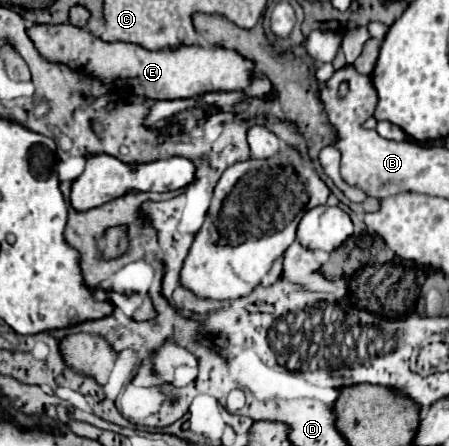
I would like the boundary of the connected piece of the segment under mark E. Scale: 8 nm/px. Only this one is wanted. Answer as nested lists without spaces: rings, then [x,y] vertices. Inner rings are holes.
[[[36,25],[28,29],[30,39],[42,57],[56,63],[66,63],[70,67],[82,67],[88,75],[114,81],[118,77],[126,79],[134,93],[148,99],[178,99],[196,97],[206,91],[236,91],[250,87],[250,79],[258,73],[250,59],[242,59],[238,51],[226,51],[226,47],[202,47],[202,45],[182,45],[166,47],[162,51],[146,51],[136,43],[106,43],[92,35],[84,27],[76,25]]]

